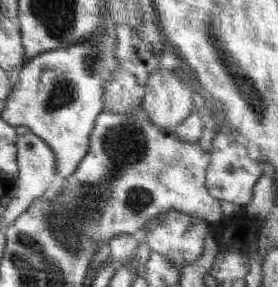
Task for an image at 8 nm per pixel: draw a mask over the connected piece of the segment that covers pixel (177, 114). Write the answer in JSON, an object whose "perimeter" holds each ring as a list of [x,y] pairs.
{"perimeter":[[[157,67],[145,83],[142,107],[151,124],[173,131],[193,109],[192,92],[179,75]]]}

